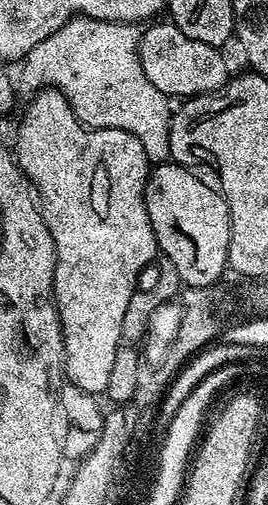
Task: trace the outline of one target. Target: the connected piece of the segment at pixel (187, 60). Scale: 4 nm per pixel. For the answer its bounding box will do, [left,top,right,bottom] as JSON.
[138,21,226,97]

